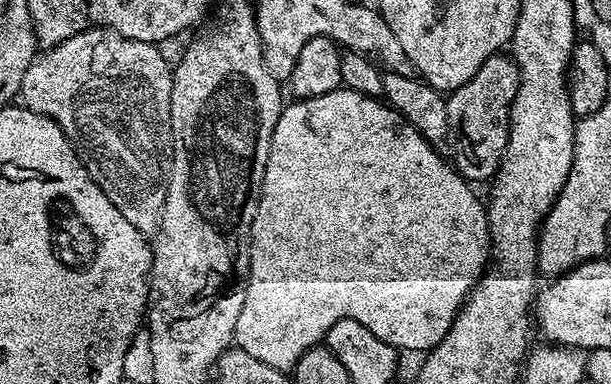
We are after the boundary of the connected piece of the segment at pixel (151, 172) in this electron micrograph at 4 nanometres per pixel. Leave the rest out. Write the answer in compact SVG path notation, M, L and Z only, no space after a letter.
M92 27L60 42L55 48L47 48L41 54L35 55L33 62L30 63L24 74L20 93L21 103L25 107L30 108L36 114L44 114L48 118L52 118L56 122L56 126L60 126L60 130L64 130L64 134L69 138L71 146L76 150L76 154L82 160L82 165L86 167L88 174L96 182L96 186L100 186L100 190L104 190L104 194L108 194L108 202L112 202L112 206L116 206L116 210L120 210L120 214L124 214L124 218L128 218L128 222L132 222L132 226L136 226L136 230L140 230L140 234L147 238L153 237L157 233L162 221L166 187L170 181L170 162L174 158L174 132L170 129L170 99L172 98L174 77L171 65L169 63L166 65L166 60L162 57L162 50L157 44L136 42L123 36L117 36L110 28Z

